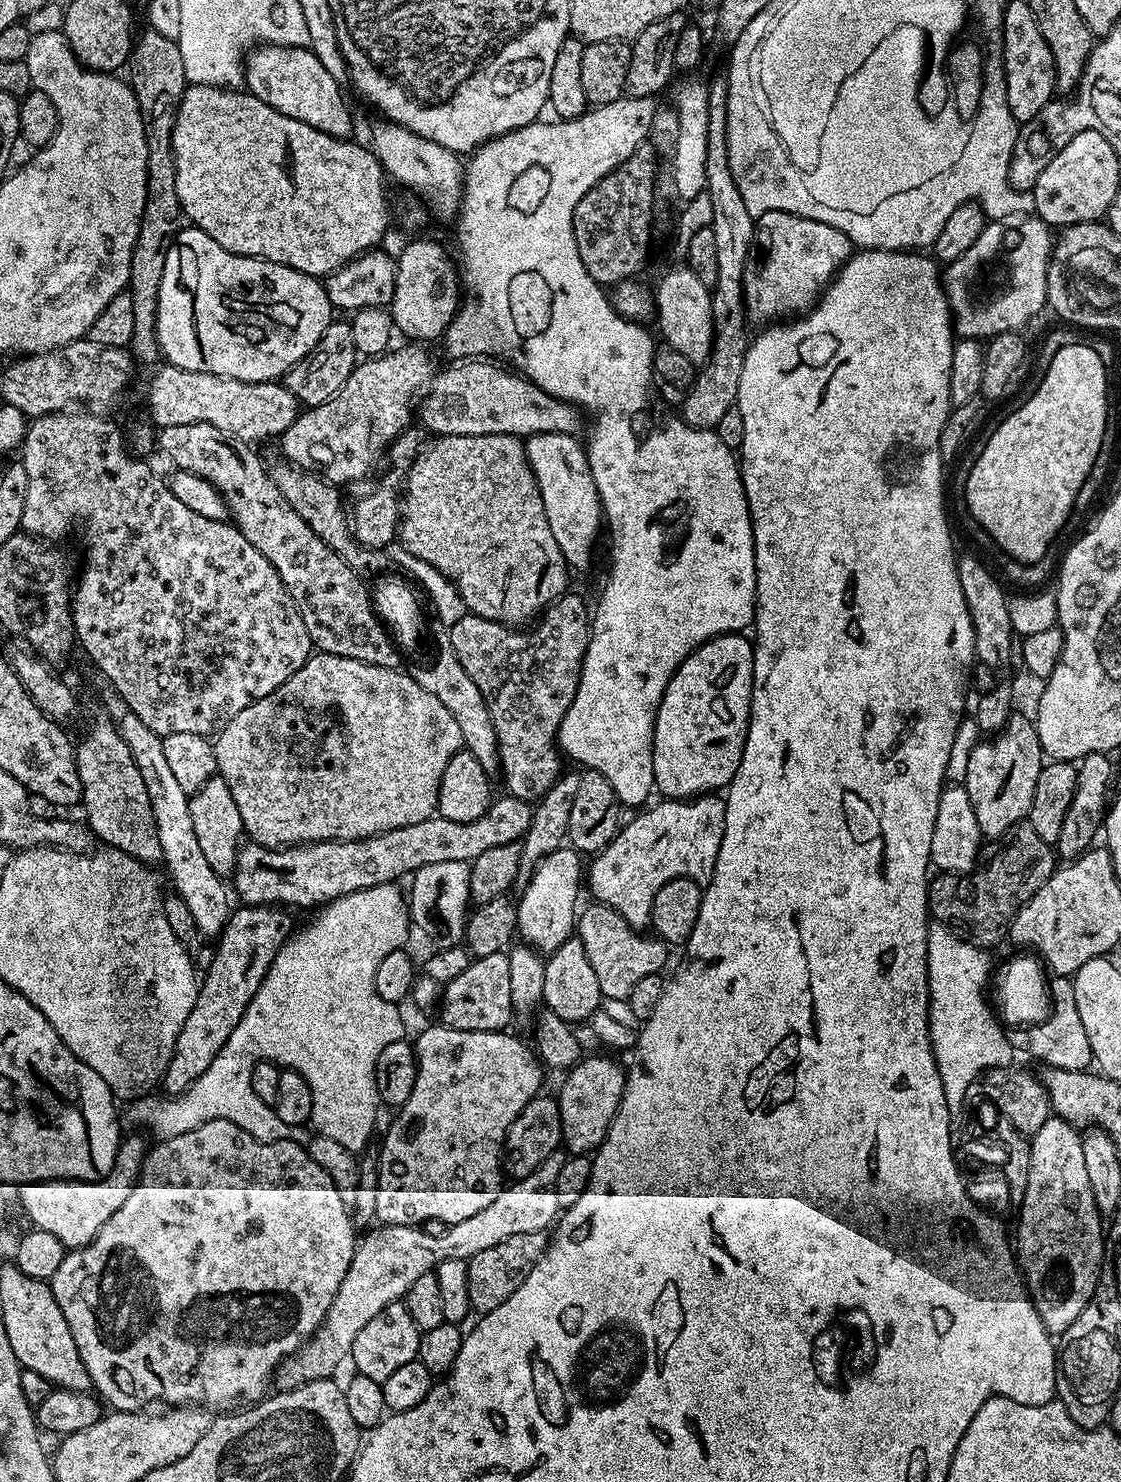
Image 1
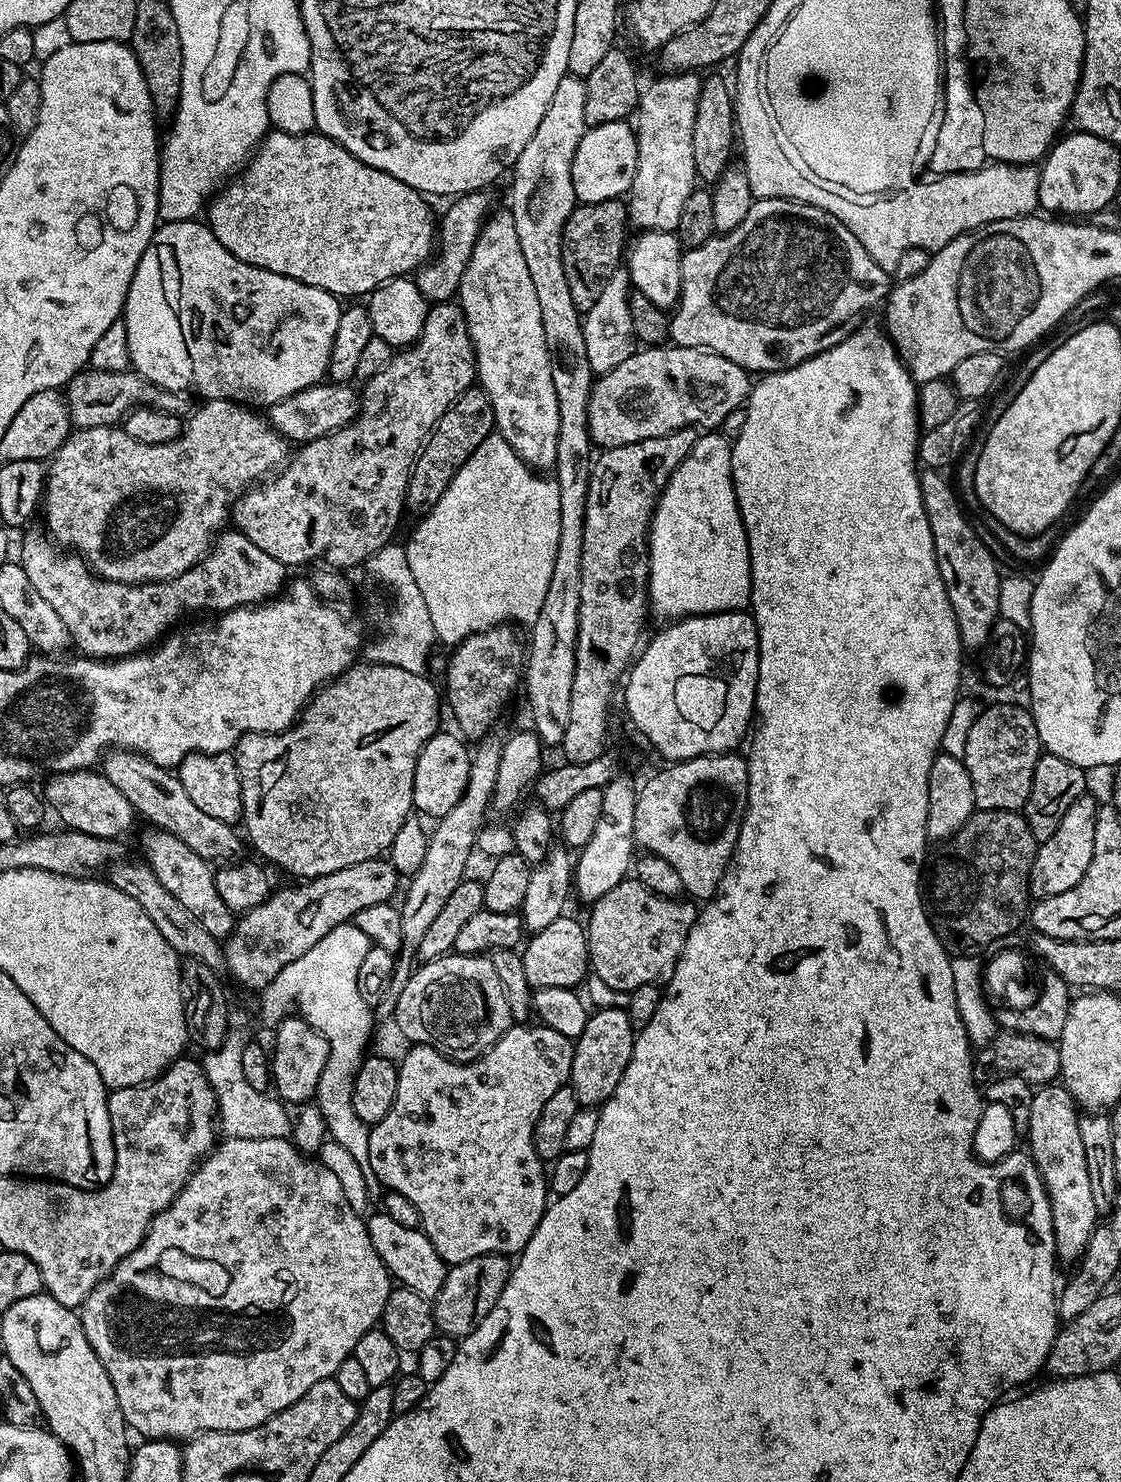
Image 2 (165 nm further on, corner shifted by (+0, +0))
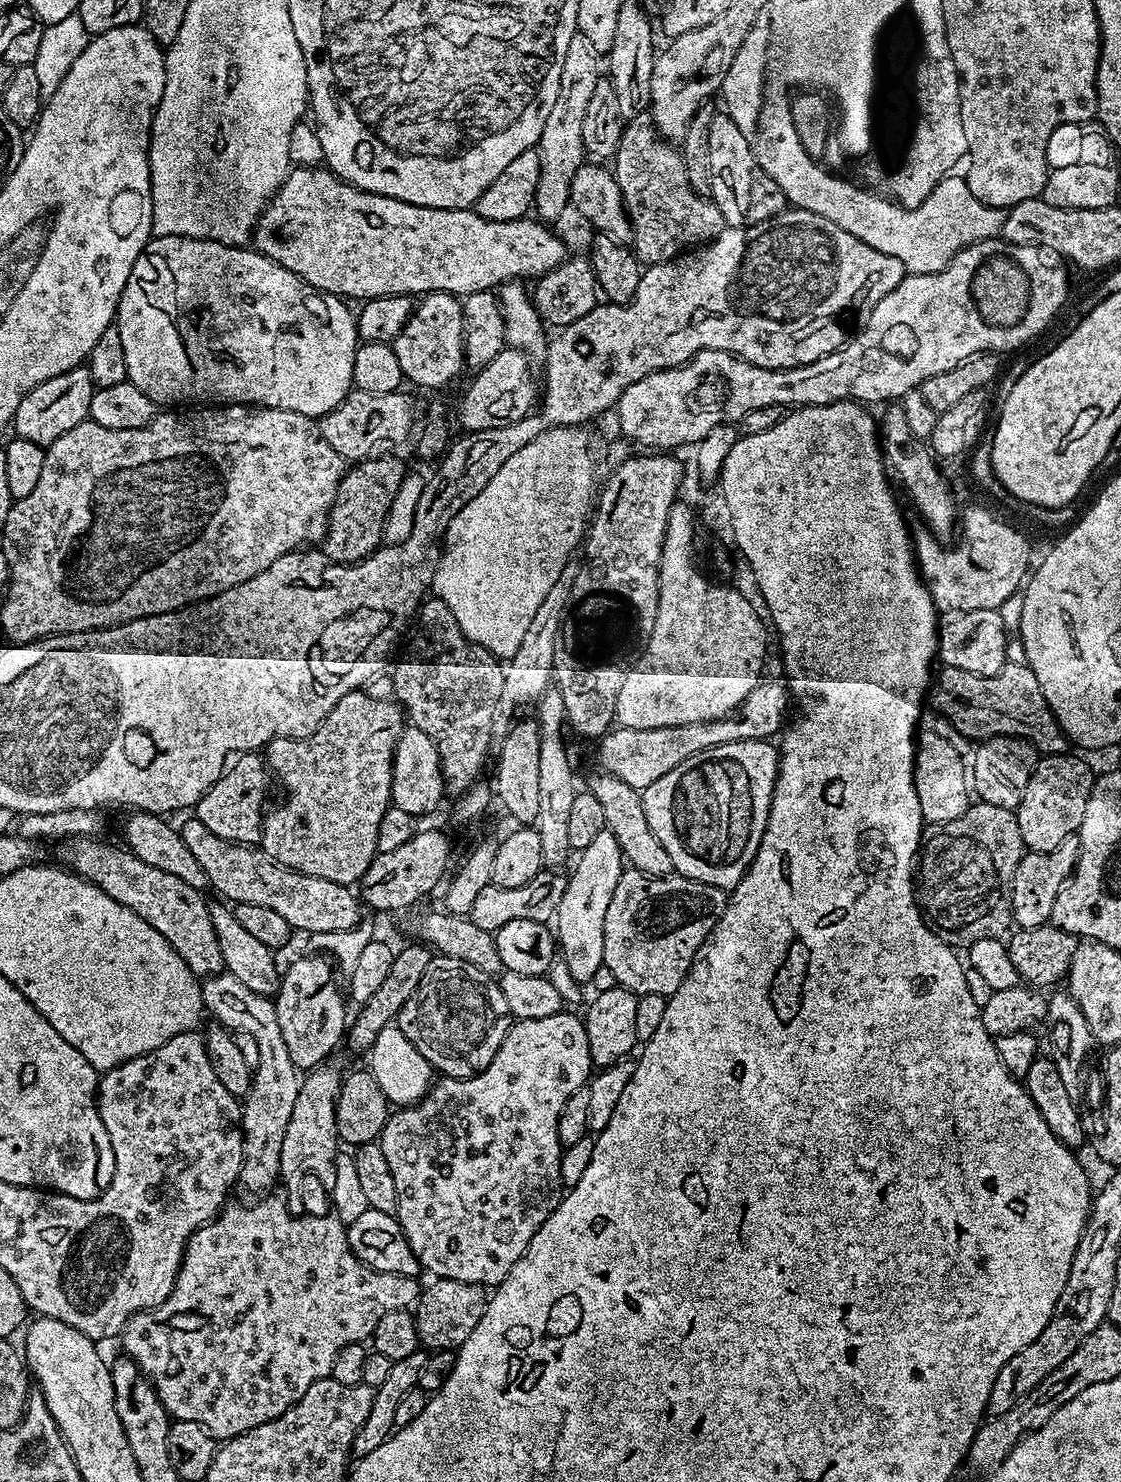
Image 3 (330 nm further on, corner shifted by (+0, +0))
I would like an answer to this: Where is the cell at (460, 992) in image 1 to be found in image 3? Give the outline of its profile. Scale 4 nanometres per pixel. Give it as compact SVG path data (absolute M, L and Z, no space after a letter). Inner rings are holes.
M433 955L426 974L422 974L422 982L418 982L418 990L410 994L395 1019L402 1034L428 1059L433 1069L453 1080L475 1076L488 1063L494 1044L488 1029L488 1000L467 974L453 956Z

